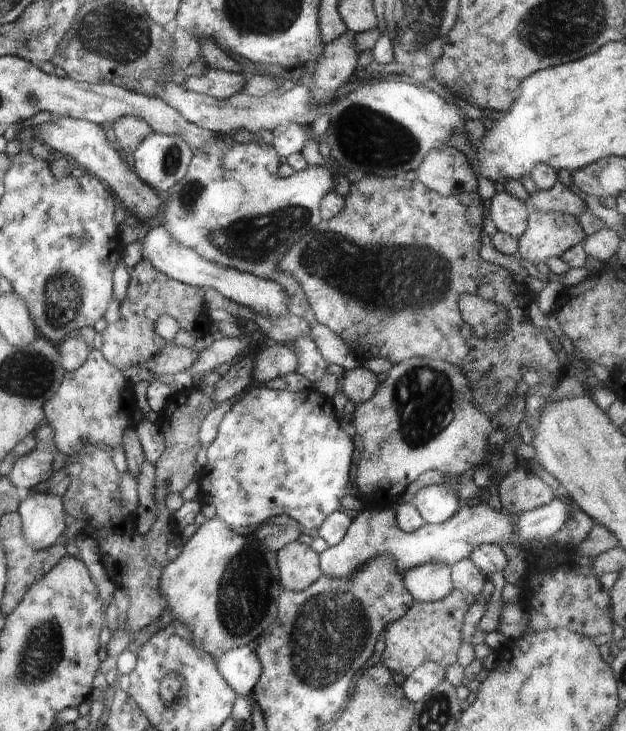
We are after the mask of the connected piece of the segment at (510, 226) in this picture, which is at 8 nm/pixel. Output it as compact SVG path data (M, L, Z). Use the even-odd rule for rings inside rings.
M498 188L496 194L487 202L487 206L491 210L491 218L498 231L511 237L524 234L531 211L528 204Z

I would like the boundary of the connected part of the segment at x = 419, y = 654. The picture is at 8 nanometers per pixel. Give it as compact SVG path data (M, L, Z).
M452 589L447 597L434 602L414 600L406 614L385 630L383 664L393 672L401 672L405 677L422 663L432 661L447 668L457 662L457 652L462 644L463 618L469 609L467 596L461 590Z

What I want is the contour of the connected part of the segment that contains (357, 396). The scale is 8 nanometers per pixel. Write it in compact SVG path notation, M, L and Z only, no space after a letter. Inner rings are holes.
M359 366L354 370L349 370L340 378L340 388L352 402L366 402L378 386L377 374L366 368Z

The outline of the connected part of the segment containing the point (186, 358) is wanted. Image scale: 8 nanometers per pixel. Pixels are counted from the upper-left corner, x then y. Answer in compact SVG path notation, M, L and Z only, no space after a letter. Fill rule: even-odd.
M168 342L167 345L154 358L146 361L144 366L154 374L170 374L174 376L186 368L190 368L198 358L198 353L190 347L184 347L179 343Z

